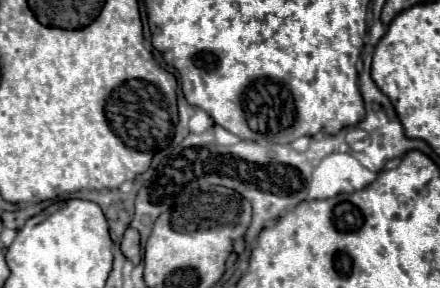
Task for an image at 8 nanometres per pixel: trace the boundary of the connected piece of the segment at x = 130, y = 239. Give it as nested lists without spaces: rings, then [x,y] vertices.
[[[128,227],[126,233],[124,233],[124,237],[122,237],[120,249],[122,249],[122,253],[124,253],[126,259],[130,259],[134,265],[138,265],[142,261],[142,257],[140,257],[140,235],[138,235],[138,231],[134,231],[132,227]]]

